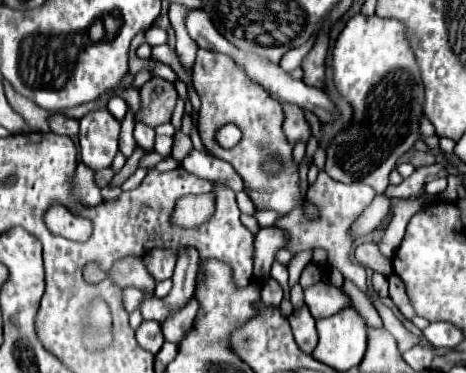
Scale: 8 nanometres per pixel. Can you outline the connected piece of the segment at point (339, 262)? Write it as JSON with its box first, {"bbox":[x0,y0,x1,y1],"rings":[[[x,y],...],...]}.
{"bbox":[276,172,402,332],"rings":[[[320,172],[318,174],[318,180],[312,188],[308,188],[308,196],[306,196],[306,202],[314,204],[314,208],[318,210],[318,218],[314,218],[314,222],[310,218],[304,216],[304,212],[300,208],[294,208],[290,214],[282,216],[276,226],[286,230],[288,232],[288,250],[290,252],[300,252],[300,250],[306,250],[306,248],[324,248],[328,250],[328,262],[332,266],[336,266],[346,278],[349,278],[362,290],[367,298],[372,302],[373,306],[378,310],[380,318],[384,320],[384,328],[392,332],[392,324],[402,324],[394,314],[392,310],[387,308],[379,300],[374,299],[368,292],[367,275],[363,267],[352,267],[354,264],[348,260],[348,254],[350,254],[350,246],[354,244],[354,238],[350,236],[350,226],[352,222],[358,218],[358,214],[364,212],[364,208],[372,202],[372,198],[376,196],[374,188],[366,186],[362,181],[352,182],[350,186],[342,182],[336,182],[332,180],[328,174]]]}

